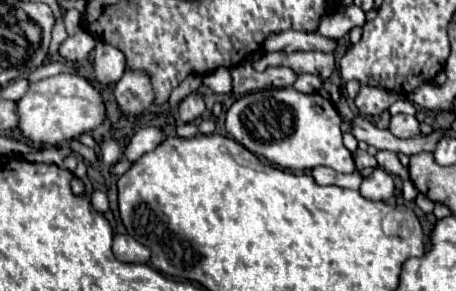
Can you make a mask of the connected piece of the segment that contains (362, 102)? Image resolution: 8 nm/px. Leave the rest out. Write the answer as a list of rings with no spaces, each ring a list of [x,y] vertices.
[[[361,86],[359,94],[355,98],[355,106],[359,108],[361,114],[375,116],[375,114],[381,114],[383,110],[387,110],[397,100],[399,100],[397,92],[381,90],[377,86]]]

